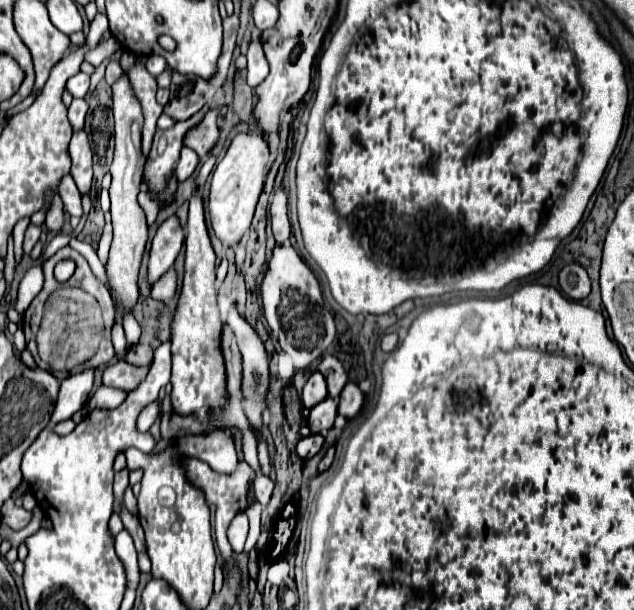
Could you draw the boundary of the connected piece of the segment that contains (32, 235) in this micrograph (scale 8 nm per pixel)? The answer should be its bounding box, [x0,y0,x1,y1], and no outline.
[23,224,41,254]

